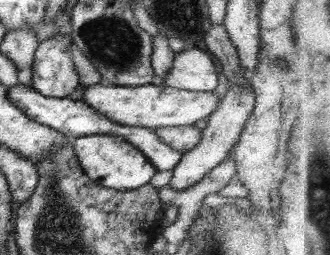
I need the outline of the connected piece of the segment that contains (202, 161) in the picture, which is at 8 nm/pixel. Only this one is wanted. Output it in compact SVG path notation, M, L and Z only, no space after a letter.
M234 83L221 97L220 103L216 106L216 111L207 118L206 128L202 129L202 140L198 146L183 153L181 159L172 169L172 178L169 187L174 190L186 190L193 184L204 184L207 182L206 174L216 165L220 164L231 152L232 146L238 142L241 130L244 128L248 117L252 115L254 103L256 103L256 93L253 86L239 85Z

